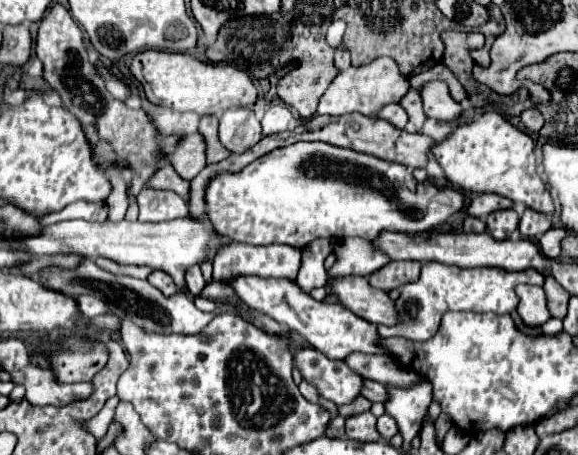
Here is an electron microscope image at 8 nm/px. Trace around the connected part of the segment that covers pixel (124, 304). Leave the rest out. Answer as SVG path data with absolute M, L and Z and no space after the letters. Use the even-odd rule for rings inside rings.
M82 258L80 264L72 270L60 268L60 266L48 266L38 272L42 286L48 290L64 290L64 294L70 294L70 298L80 296L80 294L94 294L106 302L112 314L116 314L122 320L132 320L134 324L142 326L144 330L150 332L160 332L160 334L198 334L216 314L202 312L194 306L194 300L182 294L172 294L164 296L160 290L150 286L148 280L138 280L132 276L124 274L112 274L100 266L96 266L94 260Z

